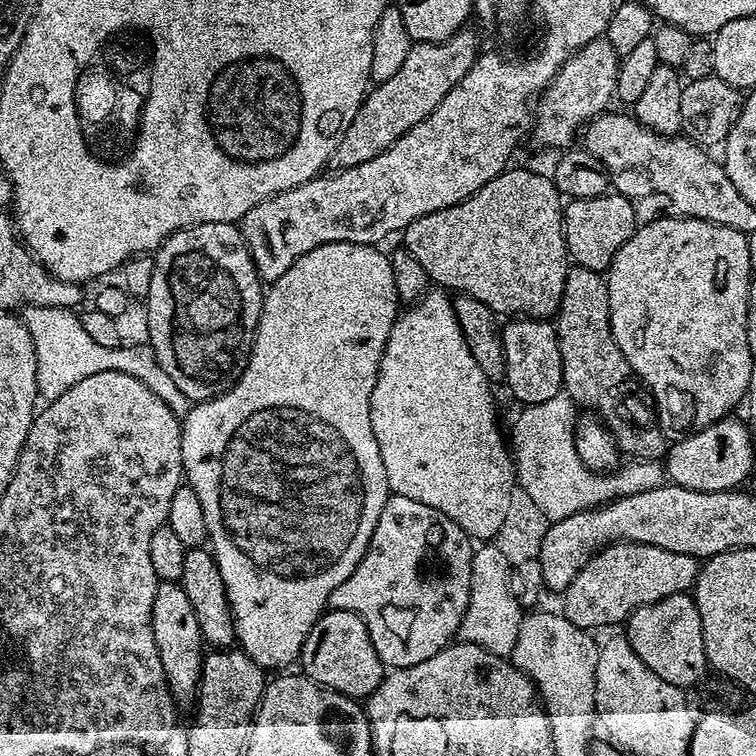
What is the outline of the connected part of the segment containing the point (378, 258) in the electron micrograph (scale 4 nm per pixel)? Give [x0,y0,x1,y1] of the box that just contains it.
[182,242,398,670]

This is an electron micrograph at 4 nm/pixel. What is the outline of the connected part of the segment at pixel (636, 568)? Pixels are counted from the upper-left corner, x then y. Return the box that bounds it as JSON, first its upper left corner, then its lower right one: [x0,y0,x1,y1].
[562,542,701,630]

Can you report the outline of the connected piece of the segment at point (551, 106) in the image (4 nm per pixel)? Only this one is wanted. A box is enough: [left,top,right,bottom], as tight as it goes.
[534,38,620,149]

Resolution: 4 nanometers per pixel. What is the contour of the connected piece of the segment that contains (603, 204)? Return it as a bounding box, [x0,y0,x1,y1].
[563,190,636,273]

